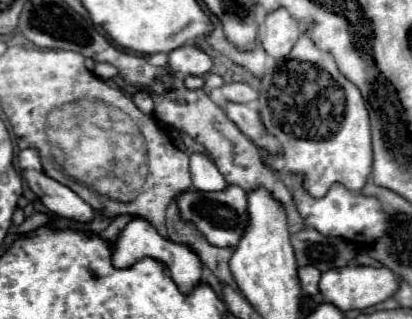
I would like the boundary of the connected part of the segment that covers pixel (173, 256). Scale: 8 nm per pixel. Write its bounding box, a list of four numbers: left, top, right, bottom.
[112,219,202,293]

